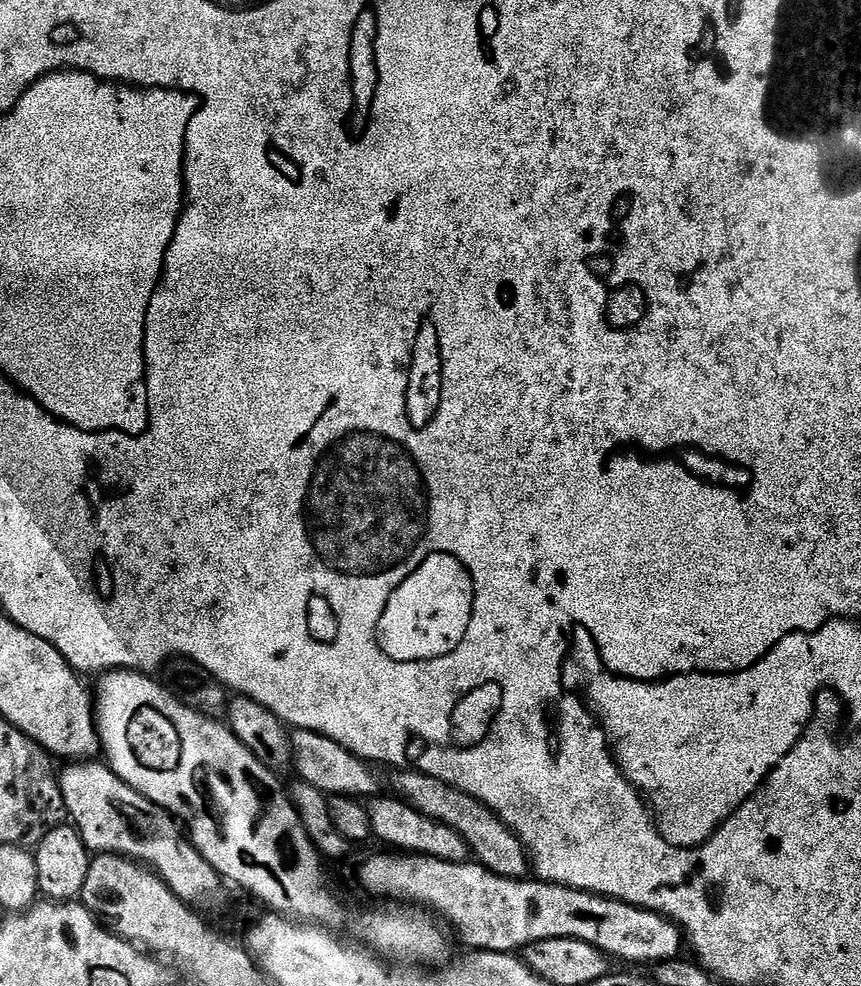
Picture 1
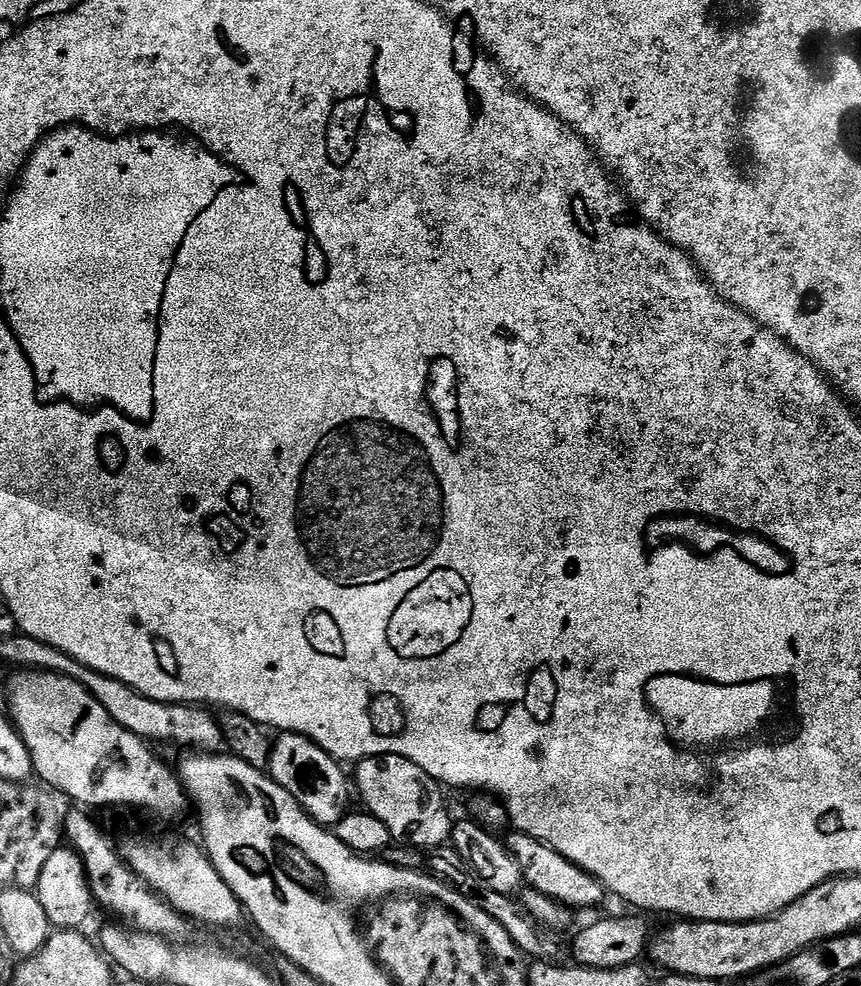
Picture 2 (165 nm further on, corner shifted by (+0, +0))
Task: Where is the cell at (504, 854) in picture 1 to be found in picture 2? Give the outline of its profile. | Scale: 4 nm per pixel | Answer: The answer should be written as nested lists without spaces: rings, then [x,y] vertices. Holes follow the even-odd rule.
[[[509,831],[506,836],[508,852],[518,862],[518,866],[524,874],[527,887],[548,896],[551,900],[557,900],[559,904],[569,906],[571,909],[592,908],[600,904],[606,897],[606,889],[598,883],[586,870],[579,868],[570,858],[558,854],[549,844],[543,844],[538,838],[534,838],[525,832]]]

